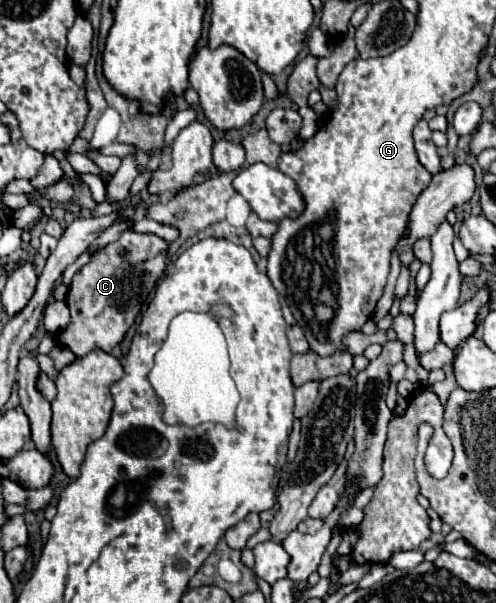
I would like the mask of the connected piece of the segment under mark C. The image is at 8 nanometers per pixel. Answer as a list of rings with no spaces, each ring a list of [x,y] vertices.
[[[131,228],[121,238],[103,250],[95,252],[91,260],[73,276],[67,294],[71,322],[57,334],[59,344],[69,348],[77,358],[91,350],[111,352],[133,326],[139,316],[139,298],[145,300],[149,290],[165,272],[167,242],[155,234],[137,234]]]

